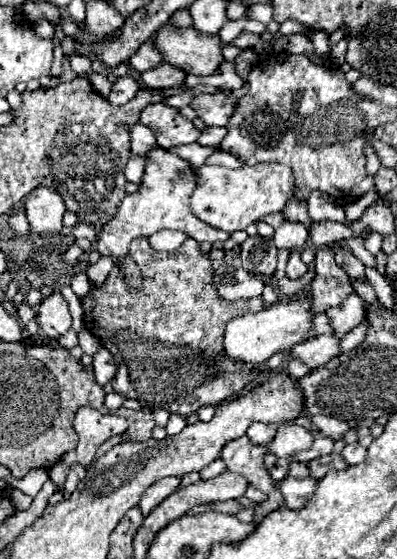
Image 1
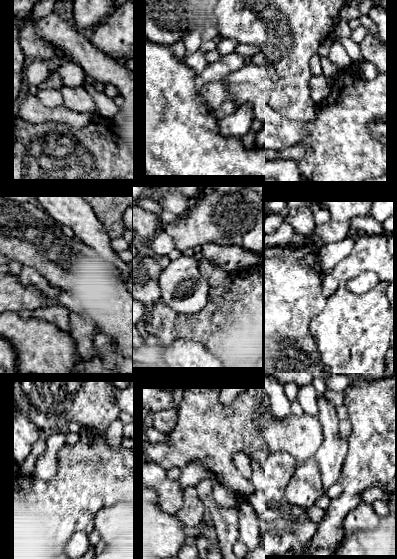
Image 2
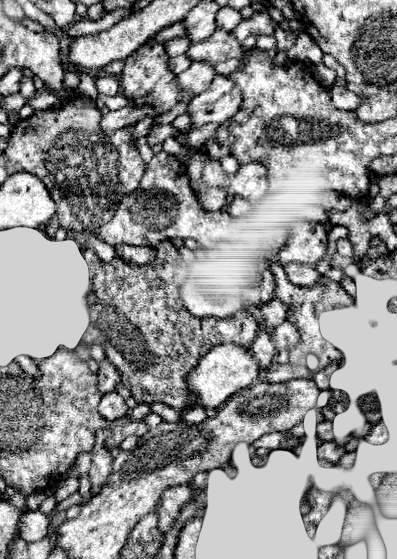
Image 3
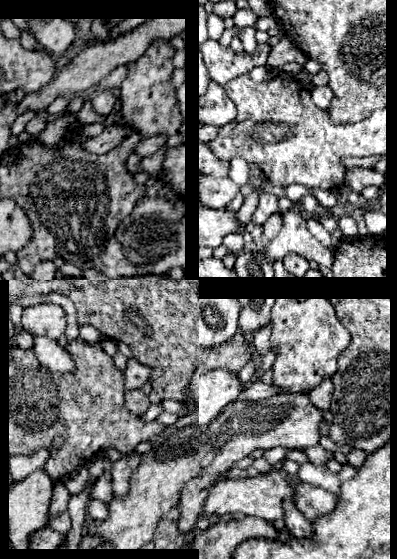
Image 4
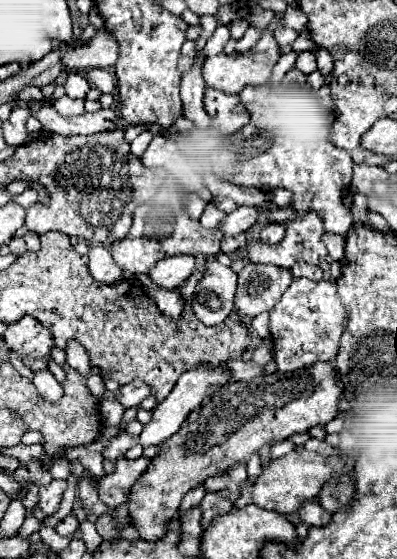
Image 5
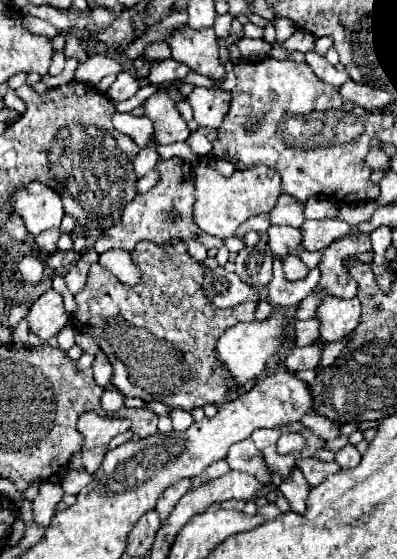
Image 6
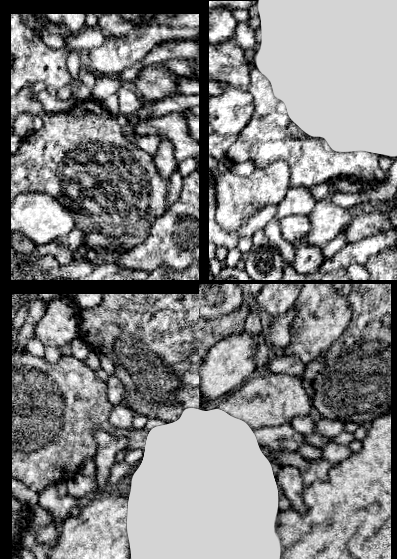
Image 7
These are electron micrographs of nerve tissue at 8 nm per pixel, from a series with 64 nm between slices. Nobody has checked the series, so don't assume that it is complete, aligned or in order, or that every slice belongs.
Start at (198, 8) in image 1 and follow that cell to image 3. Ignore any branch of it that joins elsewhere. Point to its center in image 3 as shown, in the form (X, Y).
(202, 17)

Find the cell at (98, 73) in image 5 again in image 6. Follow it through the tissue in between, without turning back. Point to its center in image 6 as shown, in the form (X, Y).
(126, 86)

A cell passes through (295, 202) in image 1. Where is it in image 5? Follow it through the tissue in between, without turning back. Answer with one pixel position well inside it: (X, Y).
(240, 222)

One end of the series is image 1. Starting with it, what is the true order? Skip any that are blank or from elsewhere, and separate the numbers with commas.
1, 6, 7, 3, 4, 2, 5

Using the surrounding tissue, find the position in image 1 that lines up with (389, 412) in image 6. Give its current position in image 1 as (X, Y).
(393, 410)

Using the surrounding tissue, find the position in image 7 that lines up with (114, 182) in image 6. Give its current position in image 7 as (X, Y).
(136, 197)

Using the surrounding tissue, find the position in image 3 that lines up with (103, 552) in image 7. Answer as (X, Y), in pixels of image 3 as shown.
(97, 549)

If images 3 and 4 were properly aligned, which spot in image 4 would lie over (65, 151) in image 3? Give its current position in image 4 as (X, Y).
(48, 179)

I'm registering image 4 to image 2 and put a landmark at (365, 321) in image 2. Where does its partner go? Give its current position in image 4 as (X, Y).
(294, 331)

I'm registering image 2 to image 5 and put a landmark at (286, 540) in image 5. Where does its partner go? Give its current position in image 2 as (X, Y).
(261, 154)

